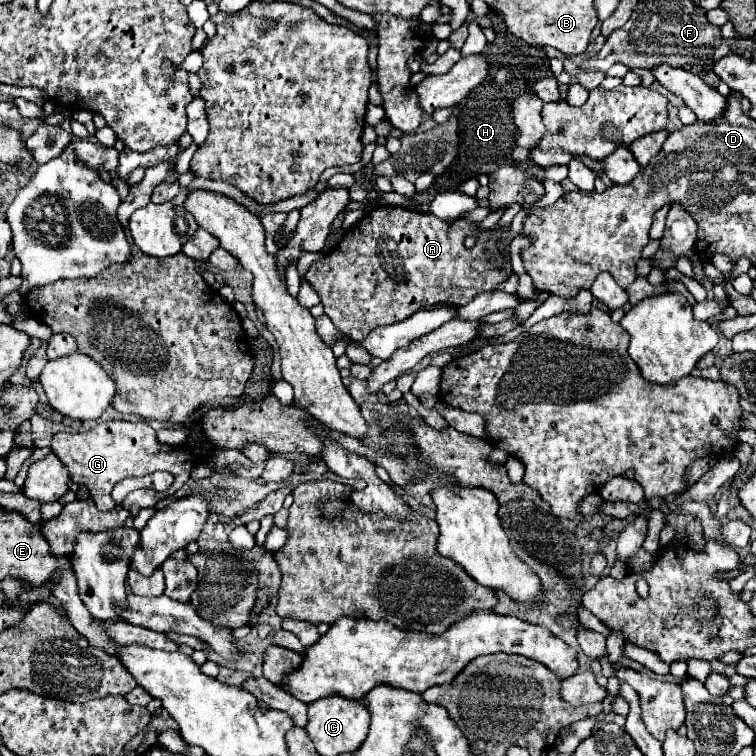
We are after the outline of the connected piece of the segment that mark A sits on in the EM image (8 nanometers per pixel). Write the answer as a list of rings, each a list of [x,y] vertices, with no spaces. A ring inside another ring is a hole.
[[[382,205],[366,213],[352,229],[346,231],[342,241],[328,251],[328,255],[320,257],[316,263],[310,265],[306,279],[316,289],[322,299],[324,313],[332,319],[332,323],[354,341],[362,341],[368,333],[376,327],[392,325],[404,321],[412,313],[420,309],[428,309],[442,303],[452,305],[466,305],[478,293],[494,291],[504,283],[514,271],[510,263],[510,253],[506,247],[510,225],[500,229],[498,237],[498,253],[488,259],[486,257],[486,241],[492,239],[492,229],[480,229],[478,221],[456,219],[456,221],[442,221],[432,213],[420,213],[408,207],[398,205]],[[466,235],[476,237],[474,249],[464,247]],[[498,261],[504,261],[504,267],[498,267]]]

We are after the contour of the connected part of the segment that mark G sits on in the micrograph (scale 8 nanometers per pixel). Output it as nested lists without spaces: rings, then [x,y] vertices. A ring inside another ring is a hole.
[[[108,421],[108,423],[100,423],[84,433],[56,433],[52,437],[50,447],[56,453],[56,457],[64,463],[64,467],[68,469],[72,481],[78,485],[86,485],[90,489],[90,495],[100,511],[112,511],[116,507],[116,501],[110,497],[110,491],[118,481],[122,481],[126,477],[150,475],[158,469],[172,473],[174,485],[164,493],[138,489],[138,491],[132,491],[126,495],[122,507],[128,509],[132,513],[132,517],[136,517],[136,513],[140,509],[154,507],[162,497],[172,495],[176,489],[180,489],[190,479],[190,471],[196,465],[196,457],[190,449],[186,453],[186,447],[170,447],[170,445],[160,443],[156,439],[154,429],[148,423]],[[186,461],[188,461],[188,467],[186,467]]]

